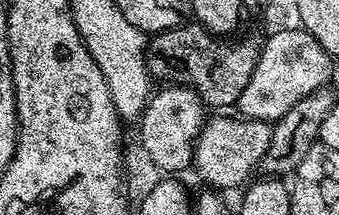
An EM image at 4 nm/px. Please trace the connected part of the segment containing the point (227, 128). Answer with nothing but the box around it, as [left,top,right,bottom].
[192,116,273,191]

